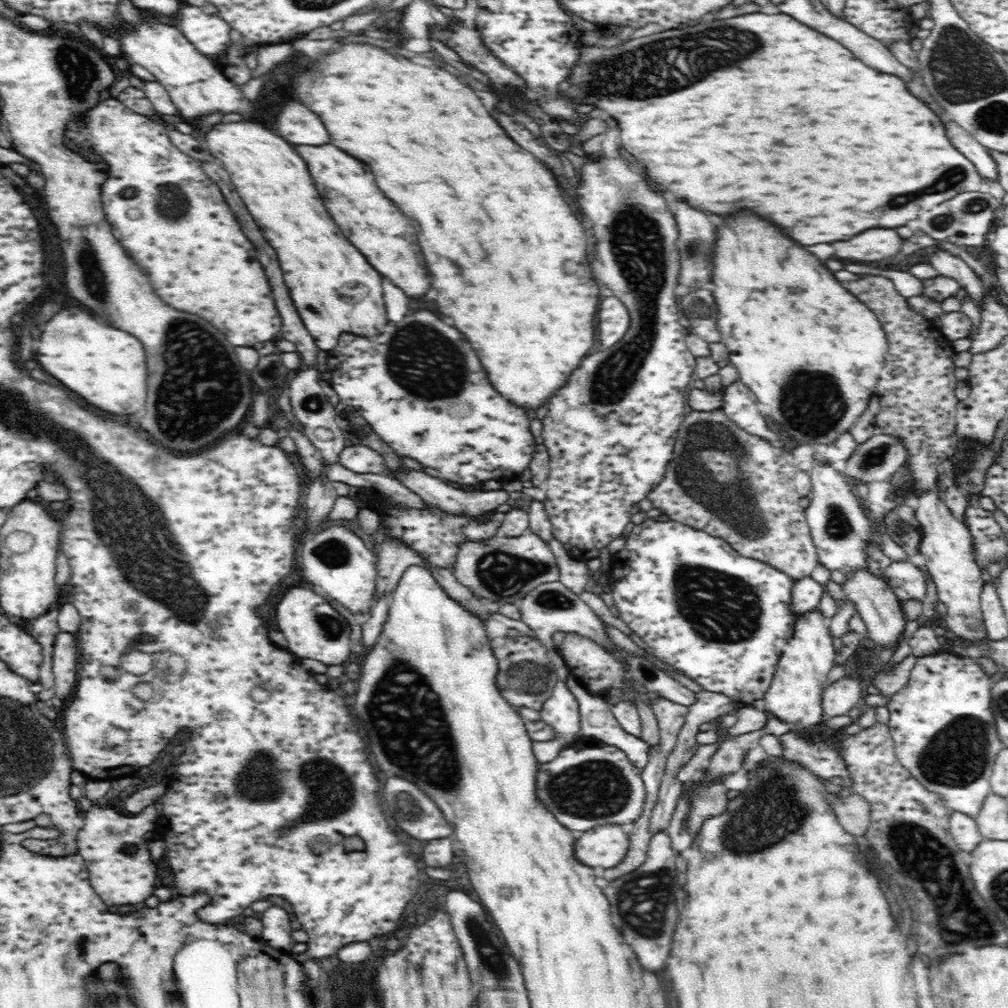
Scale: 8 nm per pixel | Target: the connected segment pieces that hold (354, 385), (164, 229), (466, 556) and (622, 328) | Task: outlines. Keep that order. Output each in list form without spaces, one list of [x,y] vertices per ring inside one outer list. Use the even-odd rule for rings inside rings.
[[[414,312],[410,316],[406,316],[402,322],[390,322],[386,332],[378,338],[360,338],[360,336],[342,336],[336,348],[330,352],[328,358],[328,368],[332,372],[332,386],[340,396],[340,402],[350,404],[353,408],[362,410],[362,417],[372,425],[372,429],[394,448],[394,451],[399,455],[410,456],[414,460],[418,460],[420,464],[432,466],[436,468],[440,474],[436,474],[438,478],[448,478],[452,482],[460,482],[460,484],[476,484],[476,482],[484,482],[484,480],[504,480],[516,479],[514,476],[519,476],[524,470],[529,468],[532,455],[536,450],[536,440],[530,434],[530,422],[526,418],[527,410],[520,410],[512,404],[508,404],[490,384],[486,378],[486,372],[482,370],[482,364],[476,356],[476,352],[472,350],[472,346],[466,342],[466,338],[452,326],[448,326],[444,320],[440,320],[438,316],[434,316],[432,312]]]
[[[110,98],[100,102],[100,106],[88,114],[88,126],[72,126],[72,142],[92,146],[92,150],[108,162],[108,180],[106,186],[100,188],[105,217],[114,236],[148,274],[164,302],[182,312],[206,318],[220,328],[234,346],[252,346],[256,342],[270,340],[280,332],[282,320],[274,306],[268,278],[256,260],[254,246],[232,216],[218,186],[210,182],[199,161],[172,144],[167,128],[122,106],[116,98]]]
[[[525,532],[517,537],[494,536],[484,542],[466,542],[460,546],[454,575],[456,580],[469,588],[481,600],[498,602],[499,605],[519,605],[522,598],[539,584],[559,580],[559,568],[550,547],[533,532]]]
[[[604,298],[598,308],[598,340],[610,348],[628,332],[628,308],[616,298]]]

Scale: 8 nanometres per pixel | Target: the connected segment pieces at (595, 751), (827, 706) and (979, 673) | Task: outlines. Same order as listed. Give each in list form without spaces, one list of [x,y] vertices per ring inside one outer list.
[[[606,743],[595,747],[567,747],[548,763],[539,764],[535,782],[539,801],[570,830],[586,832],[594,827],[633,824],[643,815],[646,787],[639,768],[632,766],[625,752]]]
[[[849,677],[828,684],[822,693],[821,705],[826,717],[844,716],[850,712],[862,698],[860,681]]]
[[[950,648],[936,654],[917,657],[916,664],[904,688],[885,700],[889,710],[889,731],[900,764],[907,768],[928,791],[939,795],[944,804],[958,813],[976,818],[987,794],[991,791],[990,776],[998,753],[1006,748],[997,736],[992,712],[992,687],[997,676],[990,675],[980,662],[958,656]]]

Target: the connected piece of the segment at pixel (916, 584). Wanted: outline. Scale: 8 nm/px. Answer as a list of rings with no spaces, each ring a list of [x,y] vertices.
[[[909,560],[892,562],[885,569],[883,575],[897,598],[907,600],[912,597],[925,598],[927,592],[926,574]]]

